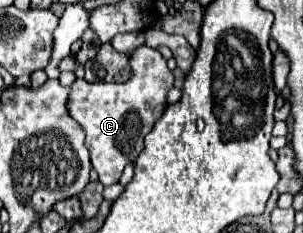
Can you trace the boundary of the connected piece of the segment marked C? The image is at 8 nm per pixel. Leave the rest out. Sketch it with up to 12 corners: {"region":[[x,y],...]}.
{"region":[[150,46],[124,84],[76,78],[68,114],[102,186],[166,110],[174,74]]}

